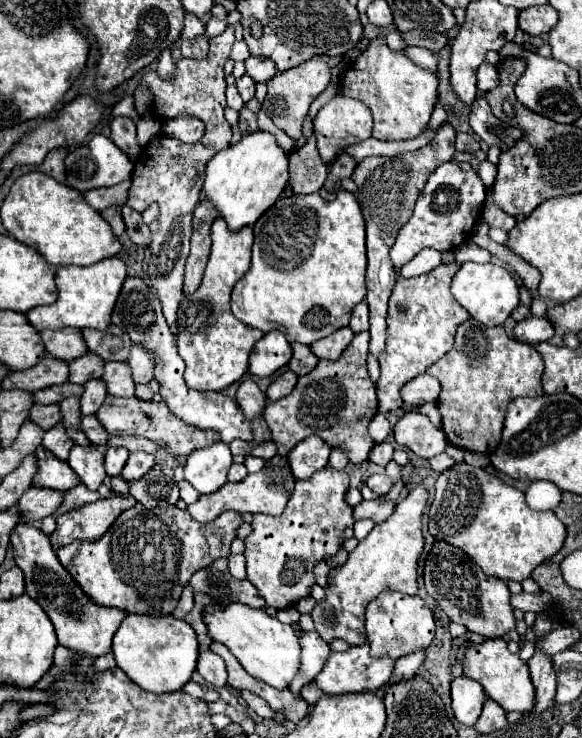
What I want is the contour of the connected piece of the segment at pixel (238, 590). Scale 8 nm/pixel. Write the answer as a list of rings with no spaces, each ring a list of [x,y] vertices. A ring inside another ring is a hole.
[[[220,558],[212,566],[196,572],[190,580],[194,592],[206,592],[212,596],[216,606],[228,606],[230,602],[244,602],[252,608],[264,608],[264,598],[256,586],[248,580],[236,580],[228,572],[228,560]]]

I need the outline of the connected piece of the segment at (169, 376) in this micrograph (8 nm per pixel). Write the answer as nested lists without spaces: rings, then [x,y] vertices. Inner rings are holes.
[[[126,278],[118,302],[114,306],[114,314],[112,314],[112,324],[120,326],[136,344],[142,344],[146,350],[150,350],[156,358],[156,380],[160,382],[160,394],[164,396],[164,402],[168,404],[168,408],[186,424],[202,428],[202,430],[218,430],[222,434],[222,440],[228,444],[234,438],[246,440],[246,442],[254,442],[254,434],[252,434],[252,424],[248,418],[244,418],[238,402],[222,392],[198,392],[198,390],[190,390],[184,382],[184,360],[180,358],[178,350],[176,350],[176,338],[170,332],[166,318],[162,314],[162,306],[160,300],[156,298],[156,294],[152,292],[152,288],[140,280],[140,278]]]

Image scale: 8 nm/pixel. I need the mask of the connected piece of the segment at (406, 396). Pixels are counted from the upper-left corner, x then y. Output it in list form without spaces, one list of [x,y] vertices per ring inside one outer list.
[[[420,374],[412,378],[400,390],[402,400],[412,406],[420,406],[424,402],[436,402],[438,394],[440,394],[440,382],[428,374]]]

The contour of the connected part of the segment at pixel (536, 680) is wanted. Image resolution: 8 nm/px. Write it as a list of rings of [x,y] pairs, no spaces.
[[[534,652],[534,656],[528,660],[528,670],[536,690],[534,712],[544,712],[554,704],[554,696],[556,696],[556,674],[552,668],[552,658]]]

